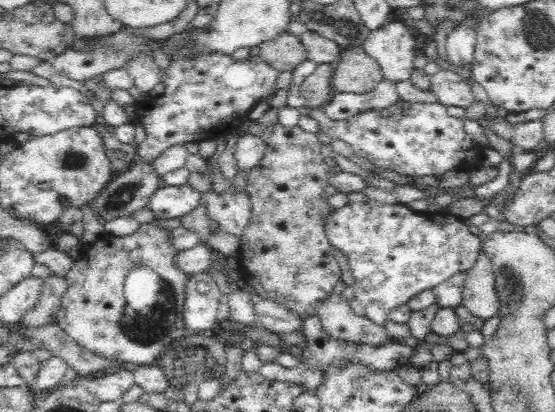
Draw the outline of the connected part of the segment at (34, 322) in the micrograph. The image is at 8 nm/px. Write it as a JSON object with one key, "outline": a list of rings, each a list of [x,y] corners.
{"outline":[[[51,274],[46,278],[38,302],[33,308],[26,310],[18,320],[22,329],[42,329],[47,325],[56,325],[56,314],[59,312],[62,295],[66,292],[67,281]]]}

